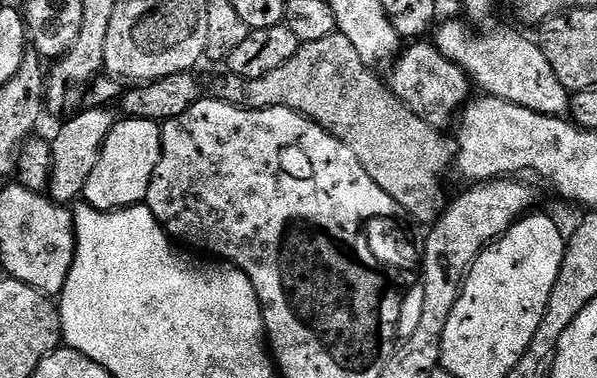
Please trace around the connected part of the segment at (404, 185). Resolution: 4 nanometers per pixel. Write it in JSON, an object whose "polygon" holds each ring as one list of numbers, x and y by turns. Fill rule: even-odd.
{"polygon":[[335,33,320,41,301,44,296,57,284,61,280,69,272,69,272,73,264,73,264,77,247,80,222,73,214,83,212,95,228,105,252,111,283,107,300,113,348,145,360,165,364,165,368,177,372,177,388,197,395,199,411,219,419,224,433,224,443,202,442,178,452,167,451,140,449,143,441,130,416,117,416,113,390,91,383,76,381,79,370,71,373,71,371,64,356,53,352,41]]}

